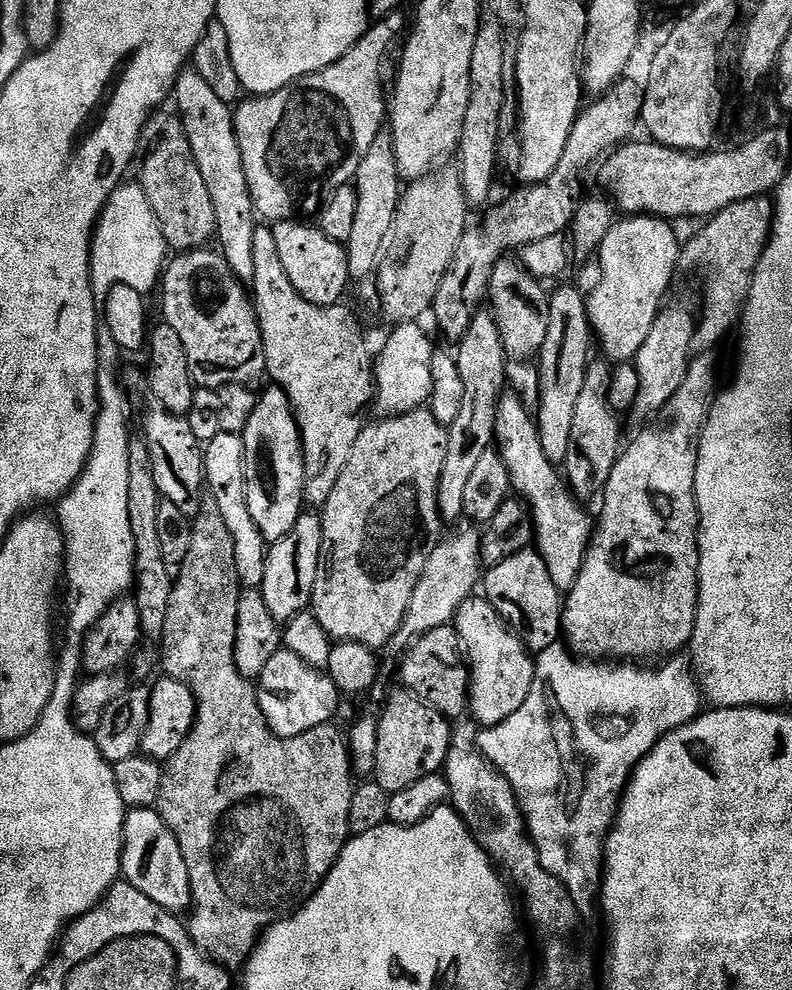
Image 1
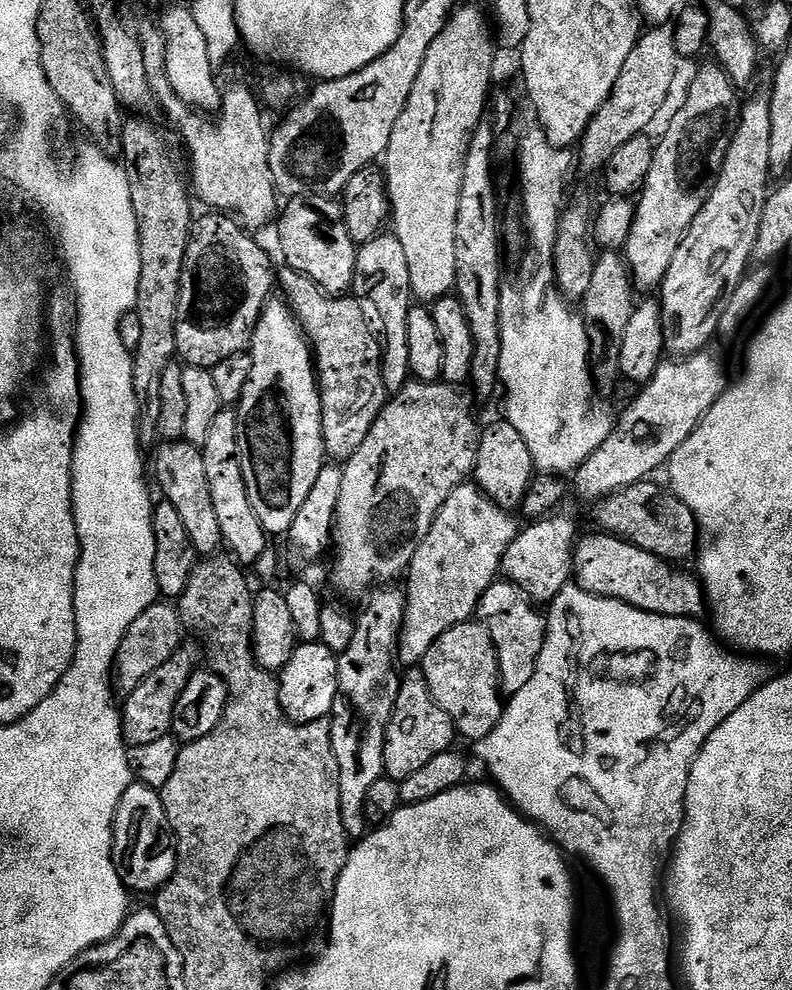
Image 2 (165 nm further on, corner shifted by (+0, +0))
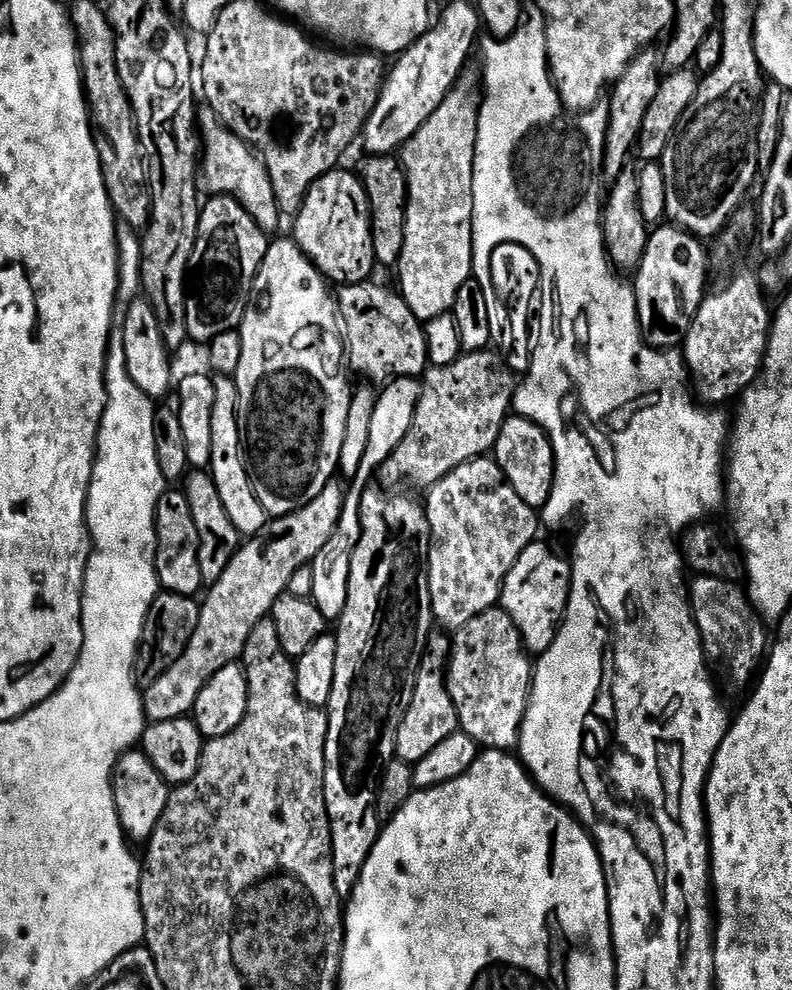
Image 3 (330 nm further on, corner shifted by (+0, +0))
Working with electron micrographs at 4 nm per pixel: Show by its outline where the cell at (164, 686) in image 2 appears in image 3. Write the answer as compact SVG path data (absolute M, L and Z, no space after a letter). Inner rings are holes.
M330 482L311 500L301 503L297 512L269 519L259 536L241 543L230 566L207 589L208 597L200 604L200 617L185 652L153 684L146 688L144 715L161 724L187 717L202 694L202 686L222 666L237 663L243 657L252 631L271 613L274 602L288 592L288 583L299 568L307 568L335 532L342 514L345 489Z

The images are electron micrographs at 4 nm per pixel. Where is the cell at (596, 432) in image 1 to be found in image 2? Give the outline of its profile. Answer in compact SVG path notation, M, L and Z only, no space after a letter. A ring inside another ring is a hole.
M601 253L595 259L590 289L582 299L582 315L588 332L589 360L593 379L601 391L612 389L616 380L619 381L622 340L636 307L634 294L636 290L627 261L619 253Z

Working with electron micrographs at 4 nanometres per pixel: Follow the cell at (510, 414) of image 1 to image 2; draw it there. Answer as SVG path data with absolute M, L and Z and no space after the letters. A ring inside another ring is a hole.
M595 534L581 535L572 555L574 582L582 590L595 596L609 596L626 602L643 612L653 612L663 616L703 617L706 612L704 585L695 575L688 572L675 572L669 561L661 556L644 552L630 542L617 536Z

